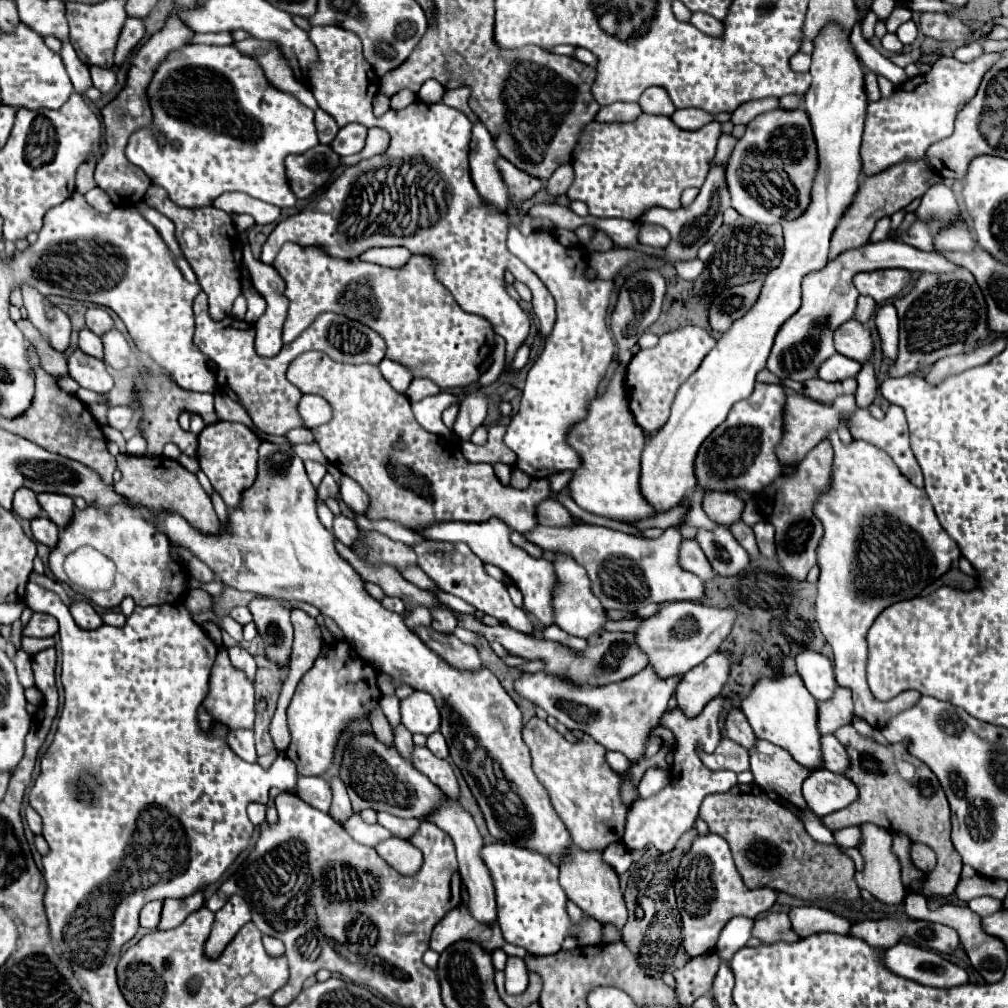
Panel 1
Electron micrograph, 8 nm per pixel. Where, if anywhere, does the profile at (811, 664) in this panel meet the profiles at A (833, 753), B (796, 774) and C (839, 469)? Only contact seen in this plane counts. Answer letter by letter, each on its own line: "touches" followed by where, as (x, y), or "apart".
A: apart
B: apart
C: touches (833, 671)

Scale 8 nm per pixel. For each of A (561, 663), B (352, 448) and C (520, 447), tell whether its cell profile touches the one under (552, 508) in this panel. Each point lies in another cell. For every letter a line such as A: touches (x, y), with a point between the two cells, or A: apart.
A: apart
B: touches (537, 506)
C: apart

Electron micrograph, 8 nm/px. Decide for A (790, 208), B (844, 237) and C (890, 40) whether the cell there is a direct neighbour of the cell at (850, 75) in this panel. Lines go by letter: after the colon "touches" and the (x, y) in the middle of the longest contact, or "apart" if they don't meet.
A: touches (816, 167)
B: touches (840, 218)
C: apart

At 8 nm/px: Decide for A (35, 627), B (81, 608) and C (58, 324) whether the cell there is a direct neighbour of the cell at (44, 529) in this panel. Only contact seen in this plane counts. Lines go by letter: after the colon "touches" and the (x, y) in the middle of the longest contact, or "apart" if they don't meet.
A: apart
B: apart
C: apart

